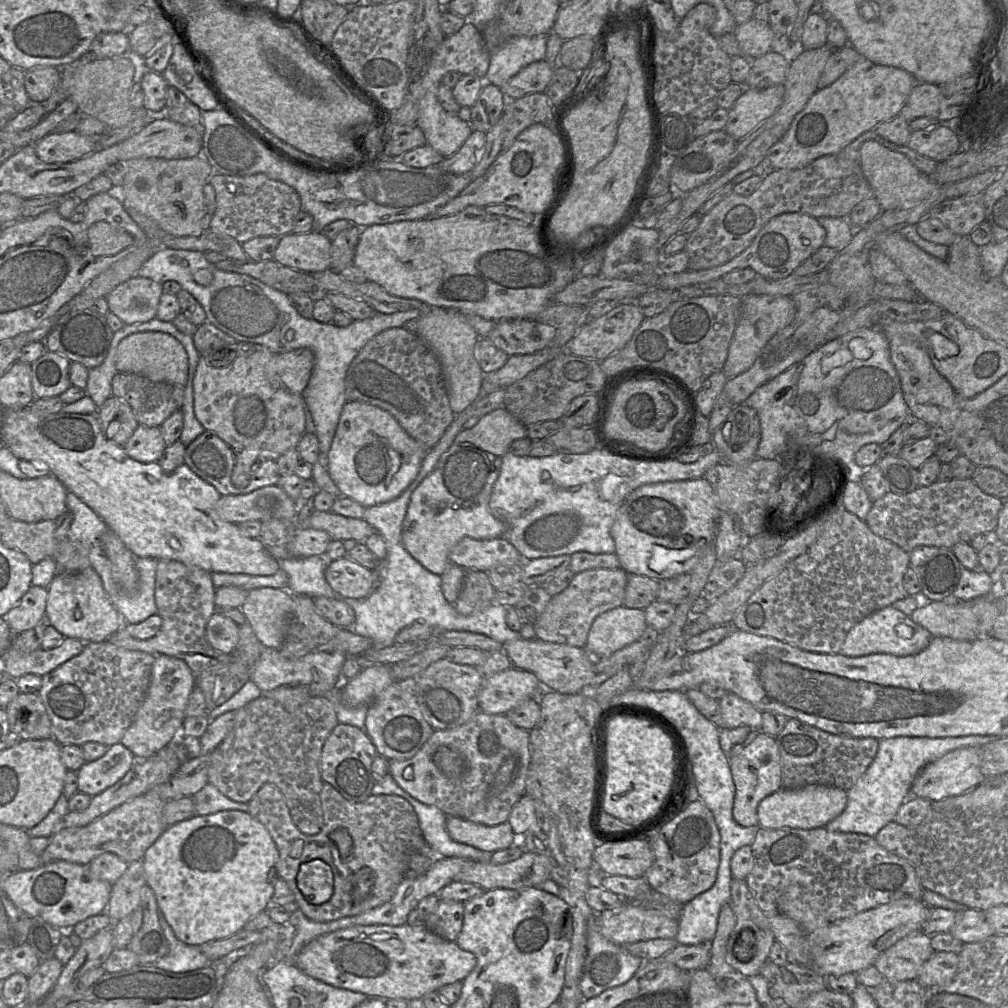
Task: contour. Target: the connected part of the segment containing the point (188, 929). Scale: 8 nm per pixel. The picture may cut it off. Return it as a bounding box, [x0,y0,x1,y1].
[143,810,279,945]

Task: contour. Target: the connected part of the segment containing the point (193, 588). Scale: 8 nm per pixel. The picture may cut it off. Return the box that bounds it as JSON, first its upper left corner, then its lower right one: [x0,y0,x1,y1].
[108,560,231,675]

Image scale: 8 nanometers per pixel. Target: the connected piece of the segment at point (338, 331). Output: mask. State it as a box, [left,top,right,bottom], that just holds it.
[136,247,421,465]

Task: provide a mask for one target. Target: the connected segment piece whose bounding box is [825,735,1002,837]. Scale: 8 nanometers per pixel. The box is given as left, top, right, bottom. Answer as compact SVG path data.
M898 736L880 739L878 752L857 782L847 790L848 802L844 811L825 828L833 832L859 833L875 837L889 822L893 822L900 806L910 797L912 782L919 771L947 753L962 747L980 747L1002 736Z

